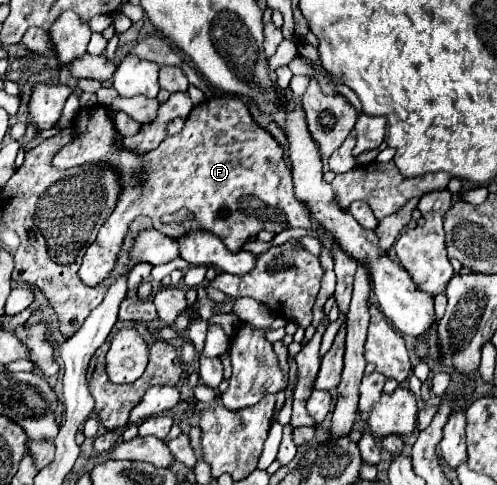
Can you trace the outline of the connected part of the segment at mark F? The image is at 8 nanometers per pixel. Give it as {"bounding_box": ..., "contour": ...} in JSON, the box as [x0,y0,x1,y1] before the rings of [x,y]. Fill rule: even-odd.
{"bounding_box":[52,96,314,286],"contour":[[[214,96],[206,102],[202,102],[200,106],[194,106],[190,116],[186,118],[182,132],[166,138],[158,148],[150,150],[148,154],[132,154],[128,148],[124,148],[122,136],[114,128],[108,108],[102,104],[82,108],[72,124],[76,130],[76,138],[68,146],[58,150],[58,154],[52,158],[52,166],[58,170],[68,170],[74,166],[100,162],[100,164],[108,164],[108,168],[112,168],[120,178],[120,198],[118,198],[116,210],[108,216],[108,220],[104,222],[104,226],[98,232],[98,238],[86,250],[82,266],[78,270],[80,280],[88,286],[100,286],[110,276],[110,272],[114,270],[114,264],[118,260],[120,248],[124,244],[124,238],[128,234],[128,226],[138,216],[152,218],[154,228],[174,240],[182,238],[192,228],[212,232],[232,252],[240,252],[242,244],[260,230],[278,234],[288,228],[306,228],[306,230],[314,228],[314,218],[312,218],[308,206],[294,196],[292,170],[284,162],[282,146],[252,120],[246,104],[234,96]],[[182,206],[194,212],[194,220],[182,222],[182,224],[164,220],[164,216],[176,212],[176,208],[182,208]]]}

